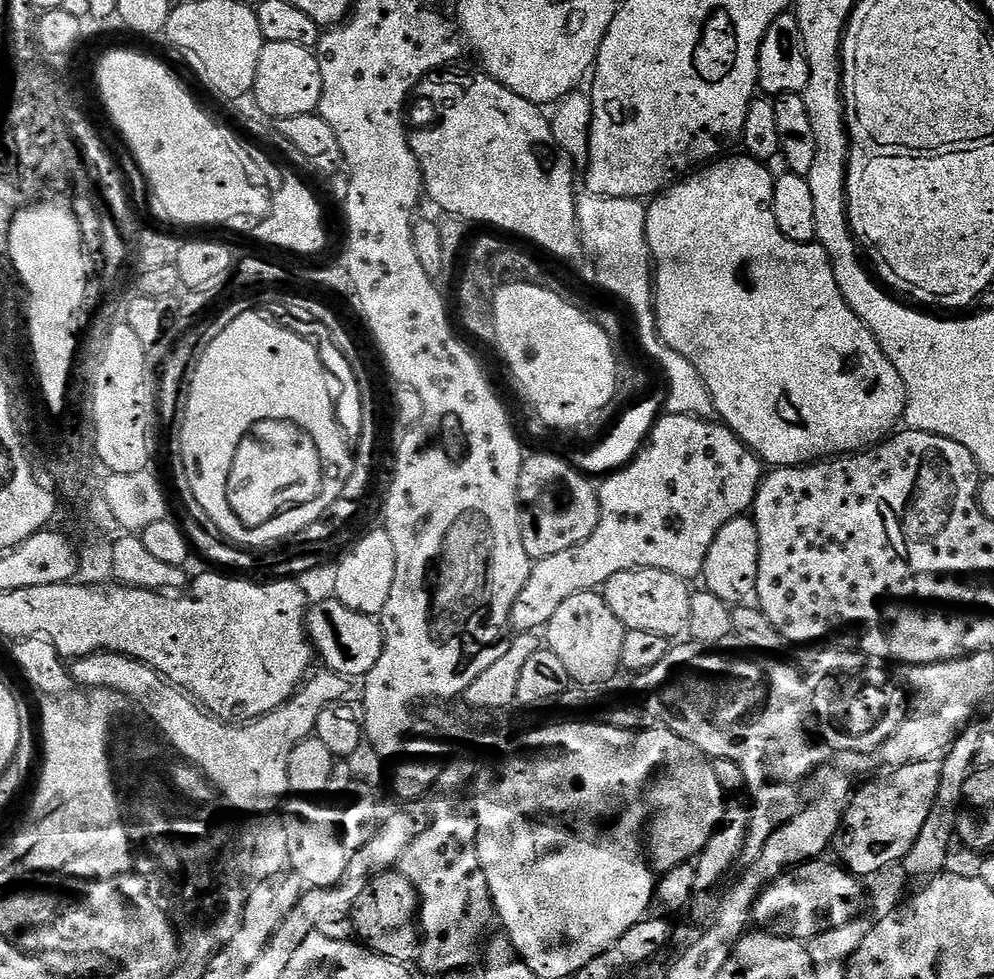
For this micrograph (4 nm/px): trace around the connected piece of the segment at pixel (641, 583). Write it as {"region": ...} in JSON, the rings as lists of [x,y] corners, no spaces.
{"region":[[[657,568],[622,570],[611,576],[602,585],[602,595],[606,604],[610,606],[610,610],[614,610],[614,618],[618,618],[618,622],[622,622],[627,630],[654,630],[656,634],[675,638],[680,631],[683,633],[687,629],[692,592],[689,581],[684,580],[681,576],[675,576],[666,570],[658,570]]]}

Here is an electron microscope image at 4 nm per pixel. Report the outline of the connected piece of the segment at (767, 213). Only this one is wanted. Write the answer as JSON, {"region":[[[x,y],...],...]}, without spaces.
{"region":[[[747,154],[732,155],[725,155],[693,171],[671,188],[665,188],[647,205],[646,238],[654,265],[656,329],[665,344],[682,354],[682,358],[690,361],[694,370],[702,374],[702,382],[706,382],[706,390],[710,390],[715,415],[765,465],[773,469],[798,468],[821,458],[832,458],[837,454],[851,454],[870,448],[885,439],[897,427],[895,424],[899,425],[904,419],[906,386],[902,382],[902,374],[898,374],[898,370],[894,370],[894,366],[881,353],[878,342],[865,329],[862,318],[858,318],[854,310],[848,308],[847,302],[841,300],[832,274],[832,263],[824,247],[818,242],[790,242],[790,238],[786,238],[786,234],[778,230],[778,218],[774,218],[776,179],[771,176],[766,164]]]}

